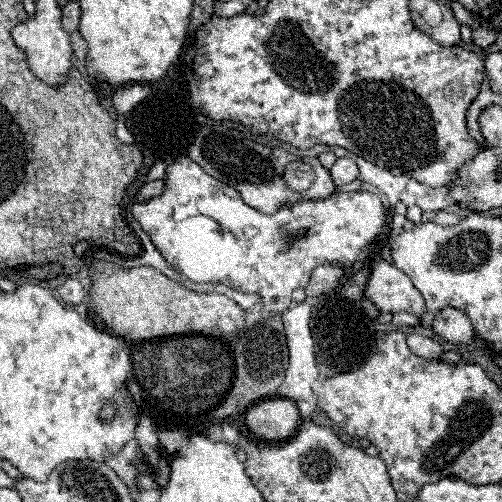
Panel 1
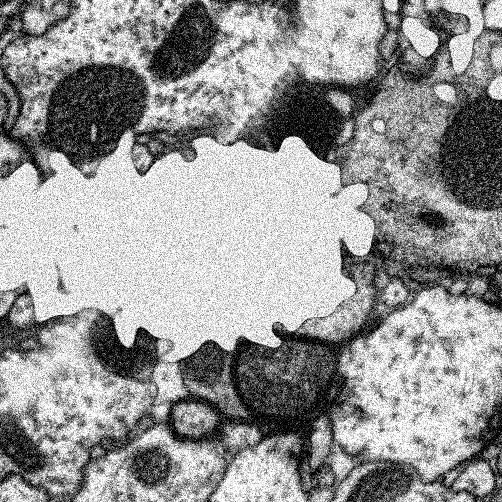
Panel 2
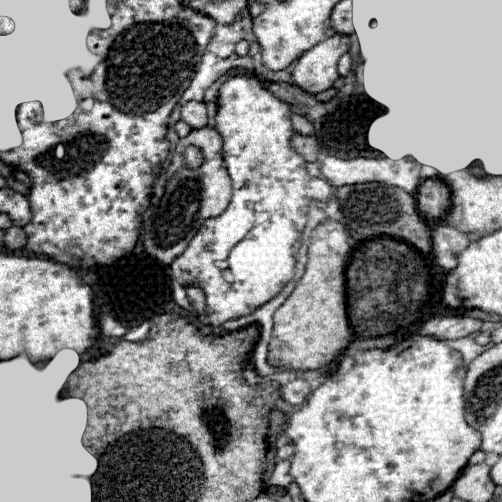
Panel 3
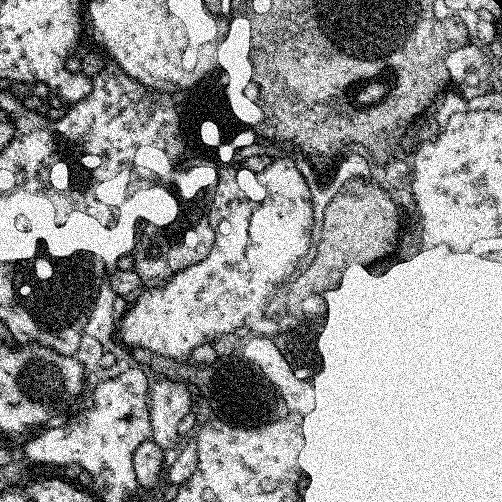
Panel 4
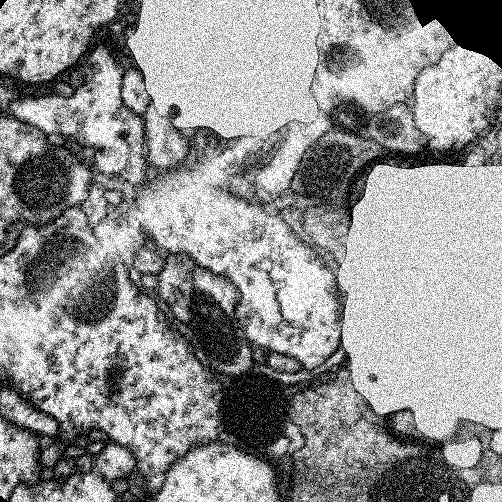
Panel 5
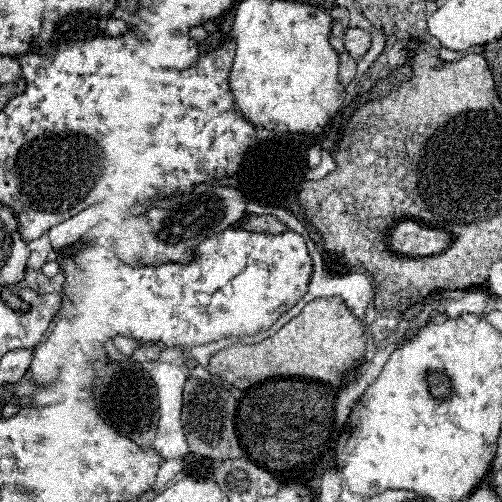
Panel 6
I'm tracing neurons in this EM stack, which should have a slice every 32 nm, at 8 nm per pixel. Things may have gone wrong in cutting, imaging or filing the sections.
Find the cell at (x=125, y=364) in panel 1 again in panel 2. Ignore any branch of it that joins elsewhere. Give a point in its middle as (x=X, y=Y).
(x=428, y=387)

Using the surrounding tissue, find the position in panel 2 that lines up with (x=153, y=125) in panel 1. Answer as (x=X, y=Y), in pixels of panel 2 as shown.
(x=314, y=126)

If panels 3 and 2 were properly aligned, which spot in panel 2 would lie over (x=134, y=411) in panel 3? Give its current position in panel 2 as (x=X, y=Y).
(x=425, y=134)

